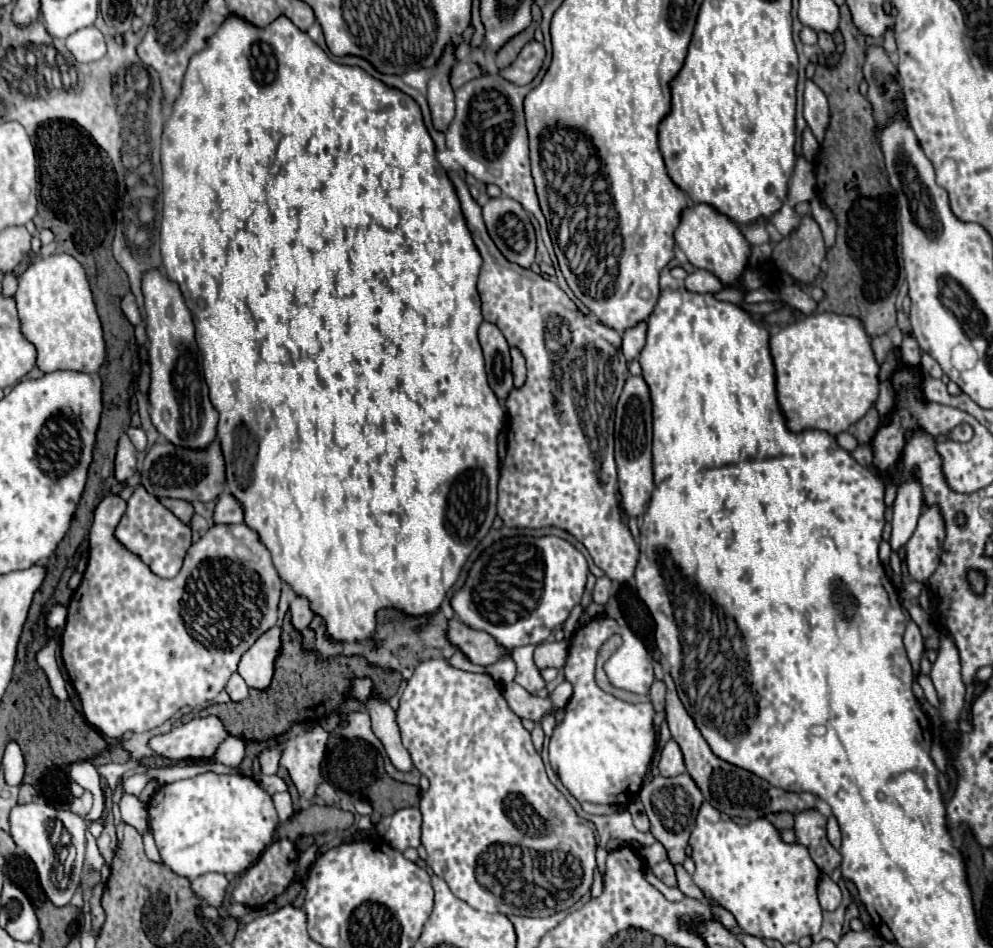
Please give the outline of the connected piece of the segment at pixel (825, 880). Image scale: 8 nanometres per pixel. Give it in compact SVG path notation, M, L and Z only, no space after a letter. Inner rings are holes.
M822 876L818 882L818 898L820 898L820 906L822 910L836 910L842 902L842 892L838 888L836 882L832 882L830 876Z

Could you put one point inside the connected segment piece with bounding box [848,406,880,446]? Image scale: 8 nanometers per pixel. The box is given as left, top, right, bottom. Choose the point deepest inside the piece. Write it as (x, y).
(863, 430)

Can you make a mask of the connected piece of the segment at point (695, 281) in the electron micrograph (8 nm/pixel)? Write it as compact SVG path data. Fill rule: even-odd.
M694 270L692 274L688 274L688 278L684 280L684 288L688 288L690 292L718 292L722 290L722 282L712 276L710 272L702 272L702 270Z

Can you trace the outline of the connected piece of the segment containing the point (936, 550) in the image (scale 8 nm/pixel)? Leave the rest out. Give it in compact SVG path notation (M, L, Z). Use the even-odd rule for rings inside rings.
M926 508L906 544L906 566L914 580L928 582L938 566L944 536L944 520L938 508Z

